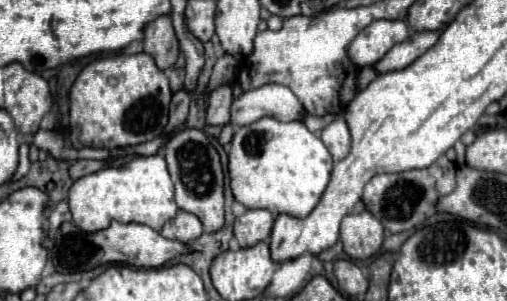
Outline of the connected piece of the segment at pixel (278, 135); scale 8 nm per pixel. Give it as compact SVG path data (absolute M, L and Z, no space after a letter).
M268 116L236 128L228 160L234 198L246 208L264 208L274 216L308 216L320 202L332 172L332 156L318 134L310 132L304 122L280 122Z

